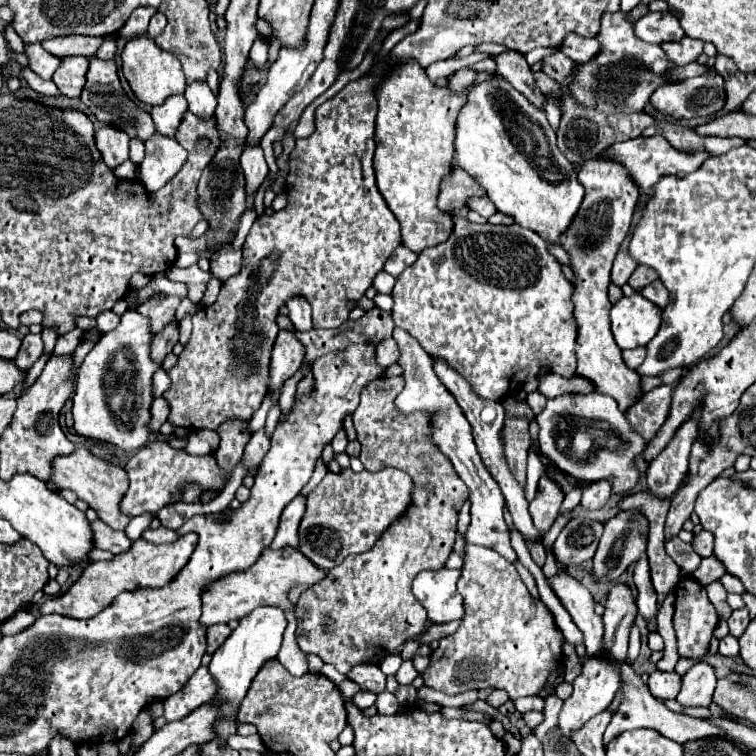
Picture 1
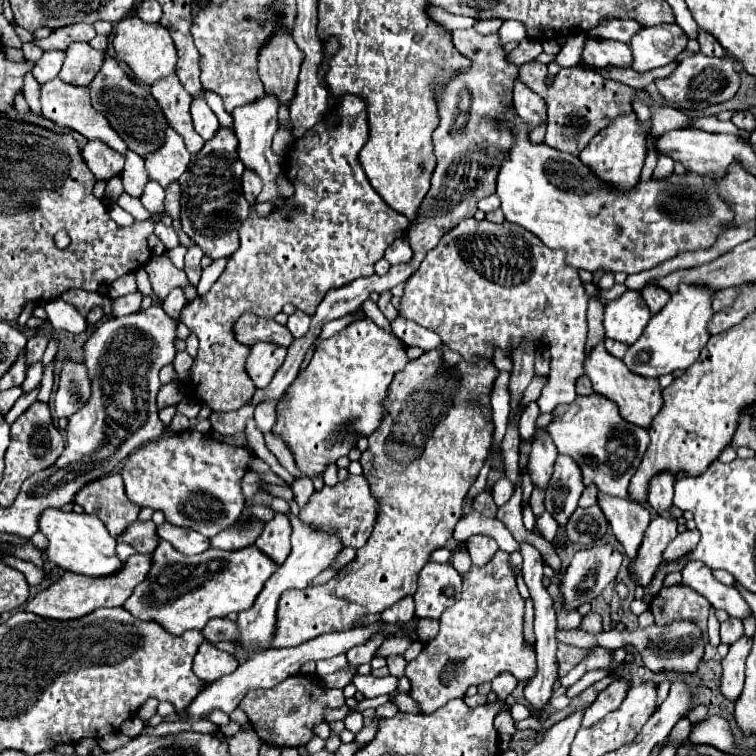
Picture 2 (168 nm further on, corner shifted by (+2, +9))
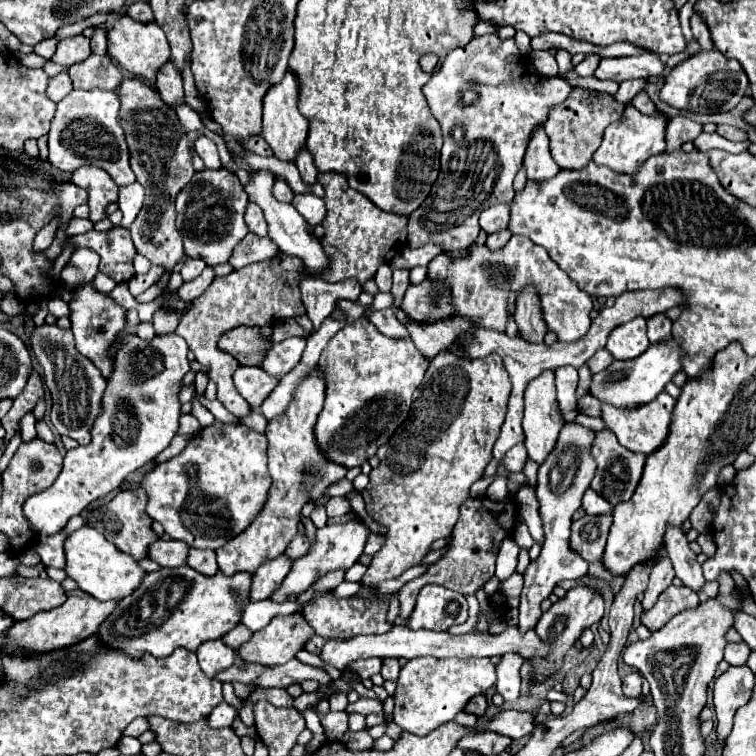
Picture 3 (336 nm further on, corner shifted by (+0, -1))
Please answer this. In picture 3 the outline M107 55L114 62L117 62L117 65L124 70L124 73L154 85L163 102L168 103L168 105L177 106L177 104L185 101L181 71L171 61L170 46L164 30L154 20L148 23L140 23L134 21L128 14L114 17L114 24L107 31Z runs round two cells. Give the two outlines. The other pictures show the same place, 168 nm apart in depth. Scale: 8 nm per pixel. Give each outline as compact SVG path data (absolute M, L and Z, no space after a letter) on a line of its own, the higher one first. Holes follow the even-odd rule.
M128 14L114 17L114 24L107 31L107 55L117 62L124 73L151 85L155 84L160 67L171 60L170 46L164 30L154 20L140 23Z
M171 60L164 63L157 72L155 89L161 95L163 102L171 106L177 106L177 104L185 101L182 87L183 78L180 72Z

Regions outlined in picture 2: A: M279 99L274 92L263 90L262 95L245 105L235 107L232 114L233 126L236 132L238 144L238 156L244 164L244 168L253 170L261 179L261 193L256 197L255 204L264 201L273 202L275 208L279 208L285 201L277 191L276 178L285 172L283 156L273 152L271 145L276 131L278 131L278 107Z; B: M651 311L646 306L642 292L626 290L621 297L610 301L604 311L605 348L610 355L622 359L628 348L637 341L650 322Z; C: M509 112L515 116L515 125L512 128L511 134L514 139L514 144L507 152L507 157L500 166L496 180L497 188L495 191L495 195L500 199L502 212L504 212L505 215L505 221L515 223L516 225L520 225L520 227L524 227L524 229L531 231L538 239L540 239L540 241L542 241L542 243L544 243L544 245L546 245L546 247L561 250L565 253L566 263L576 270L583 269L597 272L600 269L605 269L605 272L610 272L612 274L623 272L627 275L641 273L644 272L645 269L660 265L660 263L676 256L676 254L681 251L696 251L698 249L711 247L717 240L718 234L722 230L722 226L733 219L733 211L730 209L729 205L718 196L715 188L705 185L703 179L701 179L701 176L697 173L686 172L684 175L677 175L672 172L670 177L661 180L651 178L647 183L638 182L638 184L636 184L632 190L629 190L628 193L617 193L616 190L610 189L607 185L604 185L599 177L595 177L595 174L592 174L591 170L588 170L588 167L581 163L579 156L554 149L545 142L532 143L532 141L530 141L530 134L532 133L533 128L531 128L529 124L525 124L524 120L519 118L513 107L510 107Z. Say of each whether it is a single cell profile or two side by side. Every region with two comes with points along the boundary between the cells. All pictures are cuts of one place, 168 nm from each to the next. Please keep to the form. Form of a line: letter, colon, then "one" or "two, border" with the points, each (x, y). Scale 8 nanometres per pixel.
A: one
B: two, border (605, 338), (612, 338), (630, 345)
C: one

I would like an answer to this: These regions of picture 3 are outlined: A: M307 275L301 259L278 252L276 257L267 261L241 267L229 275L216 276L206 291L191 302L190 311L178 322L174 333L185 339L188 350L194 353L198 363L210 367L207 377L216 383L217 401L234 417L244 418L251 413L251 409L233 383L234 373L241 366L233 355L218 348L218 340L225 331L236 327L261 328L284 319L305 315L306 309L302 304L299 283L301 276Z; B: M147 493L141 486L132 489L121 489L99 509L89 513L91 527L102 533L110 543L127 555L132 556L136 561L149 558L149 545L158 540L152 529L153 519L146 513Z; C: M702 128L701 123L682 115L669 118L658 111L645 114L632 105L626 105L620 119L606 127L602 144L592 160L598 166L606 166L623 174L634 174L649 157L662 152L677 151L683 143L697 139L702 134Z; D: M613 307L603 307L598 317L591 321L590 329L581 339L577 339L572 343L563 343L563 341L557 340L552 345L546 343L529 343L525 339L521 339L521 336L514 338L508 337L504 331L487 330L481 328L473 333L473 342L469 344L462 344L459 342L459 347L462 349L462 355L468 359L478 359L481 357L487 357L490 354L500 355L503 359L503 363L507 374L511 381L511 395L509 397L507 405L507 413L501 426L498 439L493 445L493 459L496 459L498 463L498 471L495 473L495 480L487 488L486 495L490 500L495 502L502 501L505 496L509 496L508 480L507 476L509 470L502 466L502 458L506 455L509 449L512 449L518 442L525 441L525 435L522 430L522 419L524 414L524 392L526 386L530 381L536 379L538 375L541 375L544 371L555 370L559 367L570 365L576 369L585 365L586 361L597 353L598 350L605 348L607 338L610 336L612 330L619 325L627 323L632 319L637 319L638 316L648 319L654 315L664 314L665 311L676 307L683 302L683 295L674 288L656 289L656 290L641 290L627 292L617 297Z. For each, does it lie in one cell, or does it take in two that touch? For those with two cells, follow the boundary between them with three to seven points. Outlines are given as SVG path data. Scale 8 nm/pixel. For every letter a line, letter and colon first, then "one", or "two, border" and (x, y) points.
A: one
B: one
C: two, border (669, 118), (664, 133), (665, 151)
D: one

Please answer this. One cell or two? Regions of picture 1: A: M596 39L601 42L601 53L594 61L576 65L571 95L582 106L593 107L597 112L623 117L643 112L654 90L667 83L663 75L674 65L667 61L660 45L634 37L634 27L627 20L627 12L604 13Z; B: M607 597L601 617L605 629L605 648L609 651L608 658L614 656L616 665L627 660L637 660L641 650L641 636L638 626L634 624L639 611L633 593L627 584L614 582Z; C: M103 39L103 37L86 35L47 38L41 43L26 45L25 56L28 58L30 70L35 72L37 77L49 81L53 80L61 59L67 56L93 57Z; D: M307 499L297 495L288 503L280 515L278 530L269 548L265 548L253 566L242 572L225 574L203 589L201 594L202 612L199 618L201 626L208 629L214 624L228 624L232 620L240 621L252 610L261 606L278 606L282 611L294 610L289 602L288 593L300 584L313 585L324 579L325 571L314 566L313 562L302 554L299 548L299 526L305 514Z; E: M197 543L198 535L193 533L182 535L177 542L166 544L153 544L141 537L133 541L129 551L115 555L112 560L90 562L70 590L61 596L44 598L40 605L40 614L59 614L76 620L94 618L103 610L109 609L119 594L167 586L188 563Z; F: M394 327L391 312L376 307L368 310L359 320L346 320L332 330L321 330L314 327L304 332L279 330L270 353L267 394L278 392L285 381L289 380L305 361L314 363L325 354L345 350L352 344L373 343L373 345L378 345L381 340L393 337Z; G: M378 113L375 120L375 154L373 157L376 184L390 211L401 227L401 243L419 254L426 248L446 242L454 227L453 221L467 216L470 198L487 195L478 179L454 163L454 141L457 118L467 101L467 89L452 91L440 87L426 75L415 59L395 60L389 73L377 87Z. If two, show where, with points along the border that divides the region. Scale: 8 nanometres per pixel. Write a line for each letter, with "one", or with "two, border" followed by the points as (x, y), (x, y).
A: one
B: two, border (633, 623), (630, 626), (628, 637), (626, 652), (628, 659)
C: two, border (41, 43), (47, 51), (61, 58)
D: two, border (269, 548), (280, 549), (293, 546), (297, 549)
E: one
F: two, border (295, 331), (293, 335), (302, 345), (302, 357), (305, 360)
G: two, border (453, 162), (449, 172), (439, 182), (436, 204), (439, 209), (454, 219)

